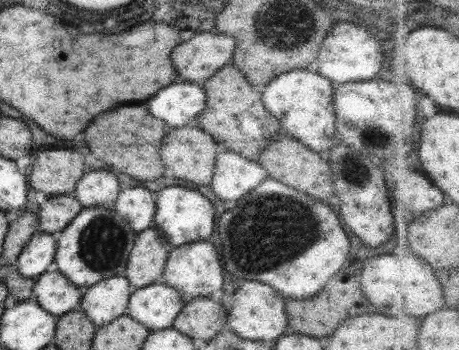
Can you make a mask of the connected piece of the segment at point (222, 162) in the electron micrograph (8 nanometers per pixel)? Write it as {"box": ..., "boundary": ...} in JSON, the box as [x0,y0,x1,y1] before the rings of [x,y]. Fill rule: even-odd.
{"box":[208,150,268,201],"boundary":[[[218,150],[208,187],[212,187],[212,193],[222,201],[236,201],[254,190],[268,177],[266,174],[258,161],[252,163],[232,151]]]}

